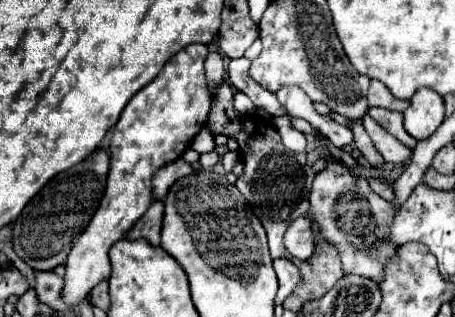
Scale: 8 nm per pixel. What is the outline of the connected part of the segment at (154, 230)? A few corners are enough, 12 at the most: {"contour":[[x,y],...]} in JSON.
{"contour":[[163,201],[151,203],[127,239],[161,243]]}

